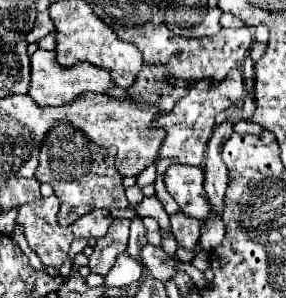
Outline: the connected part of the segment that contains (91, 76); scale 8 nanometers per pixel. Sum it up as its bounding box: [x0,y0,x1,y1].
[28,48,114,106]

